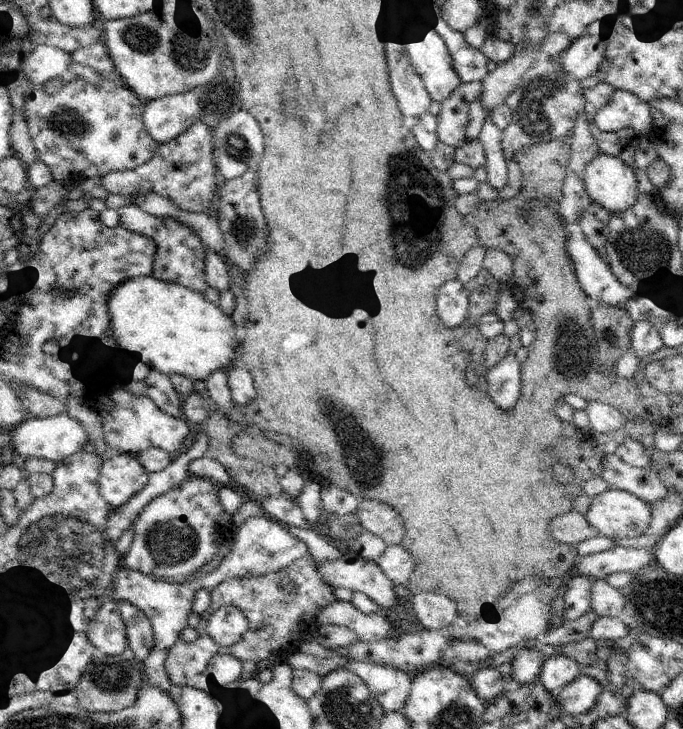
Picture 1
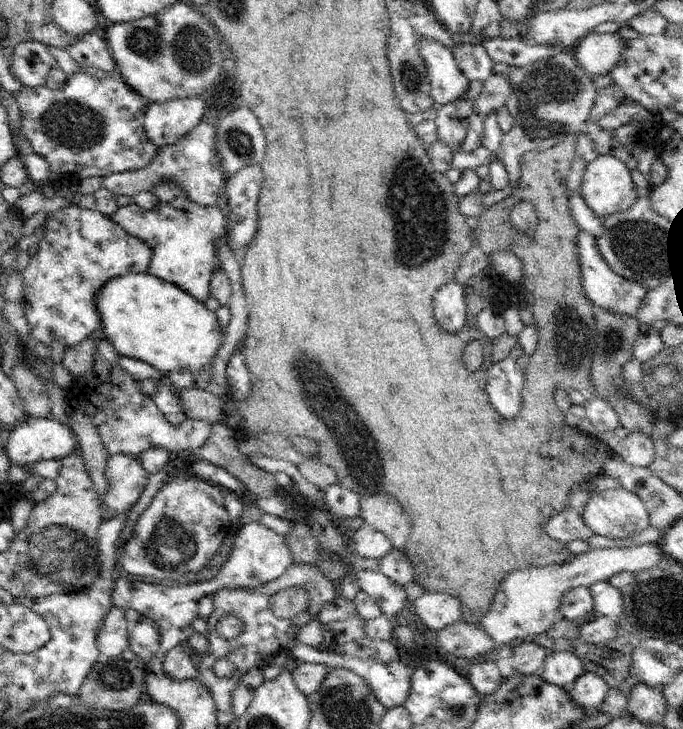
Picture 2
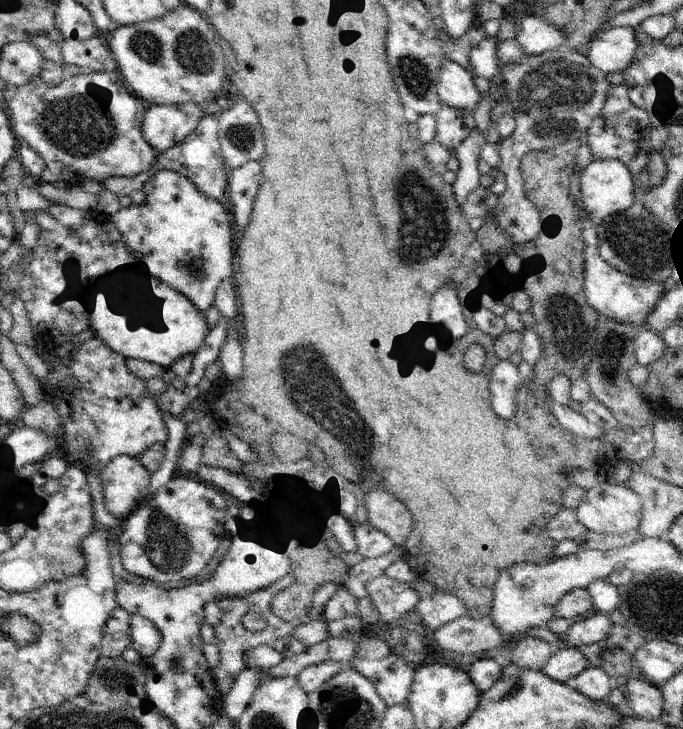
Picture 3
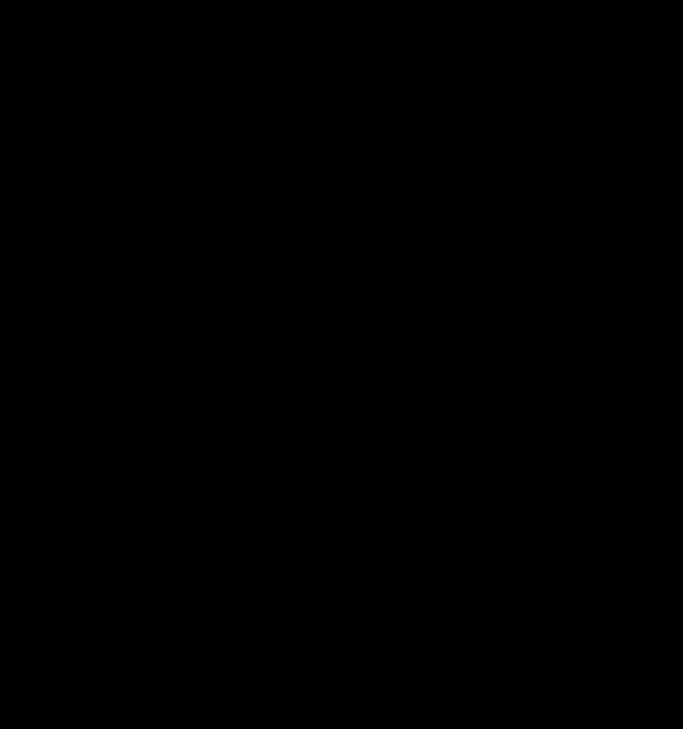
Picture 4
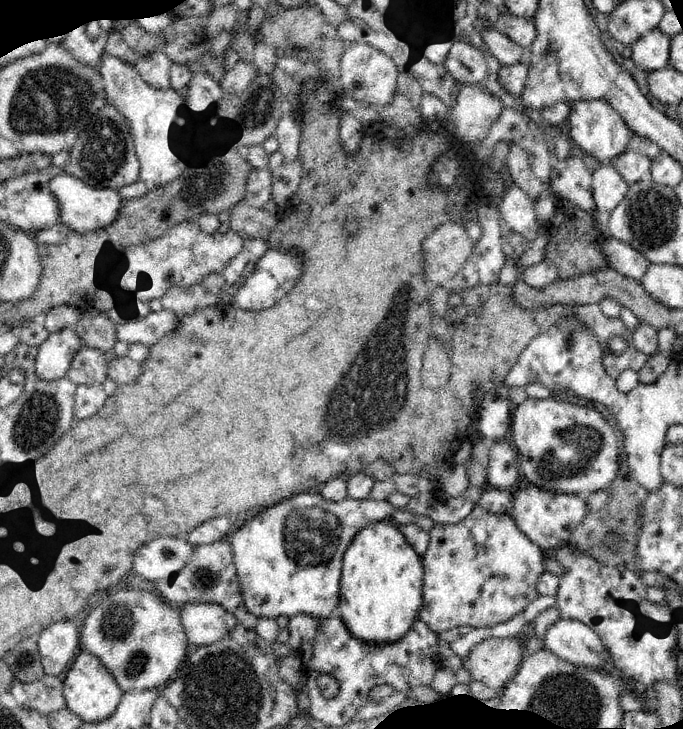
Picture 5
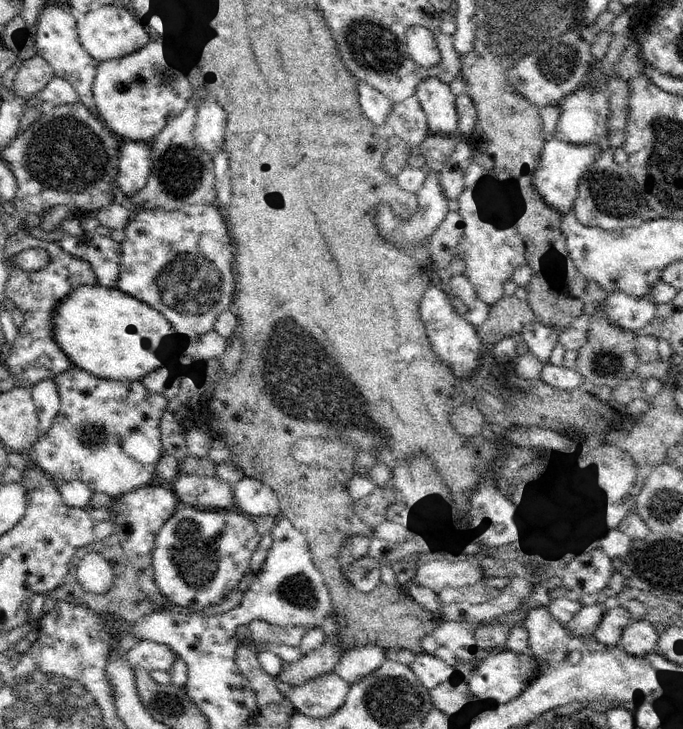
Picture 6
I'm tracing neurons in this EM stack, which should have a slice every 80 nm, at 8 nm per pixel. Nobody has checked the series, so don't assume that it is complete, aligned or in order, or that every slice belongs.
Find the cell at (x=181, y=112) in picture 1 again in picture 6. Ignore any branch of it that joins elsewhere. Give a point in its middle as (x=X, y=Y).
(x=135, y=169)

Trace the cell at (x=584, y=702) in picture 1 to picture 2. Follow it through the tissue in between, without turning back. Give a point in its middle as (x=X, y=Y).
(x=590, y=689)

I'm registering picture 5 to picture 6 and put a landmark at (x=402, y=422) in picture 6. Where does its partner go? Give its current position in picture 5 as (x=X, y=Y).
(x=379, y=290)

